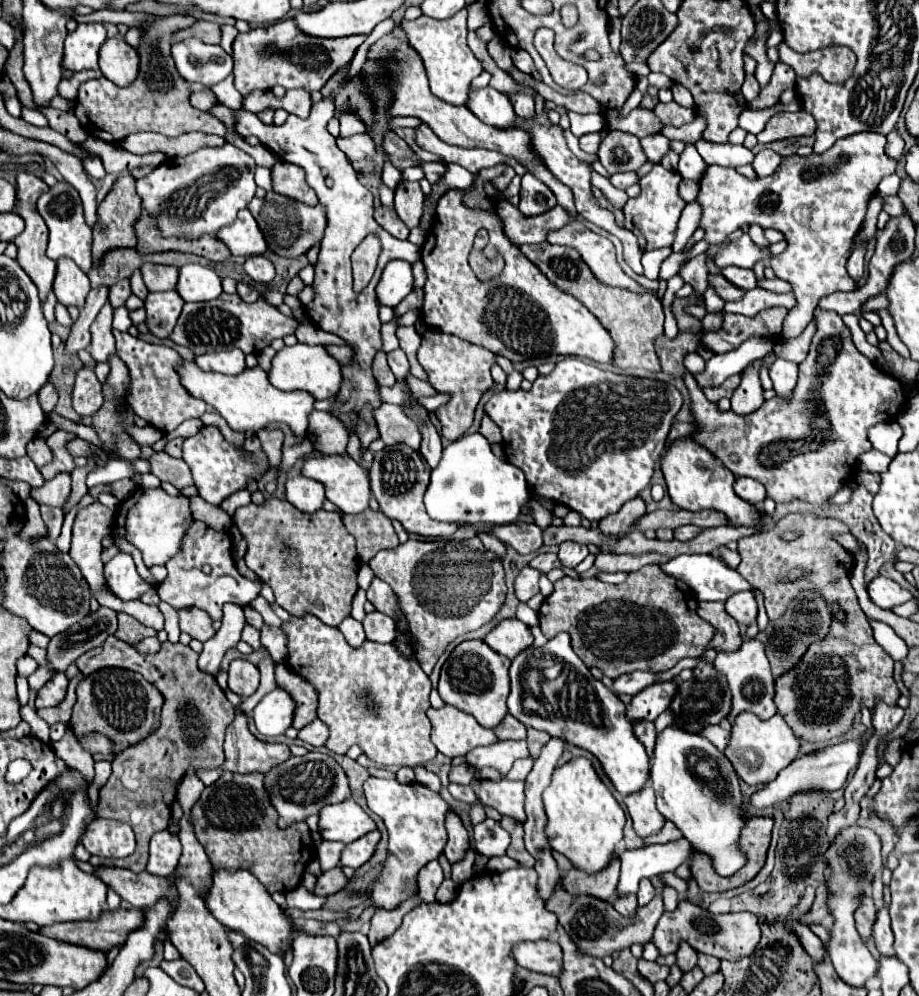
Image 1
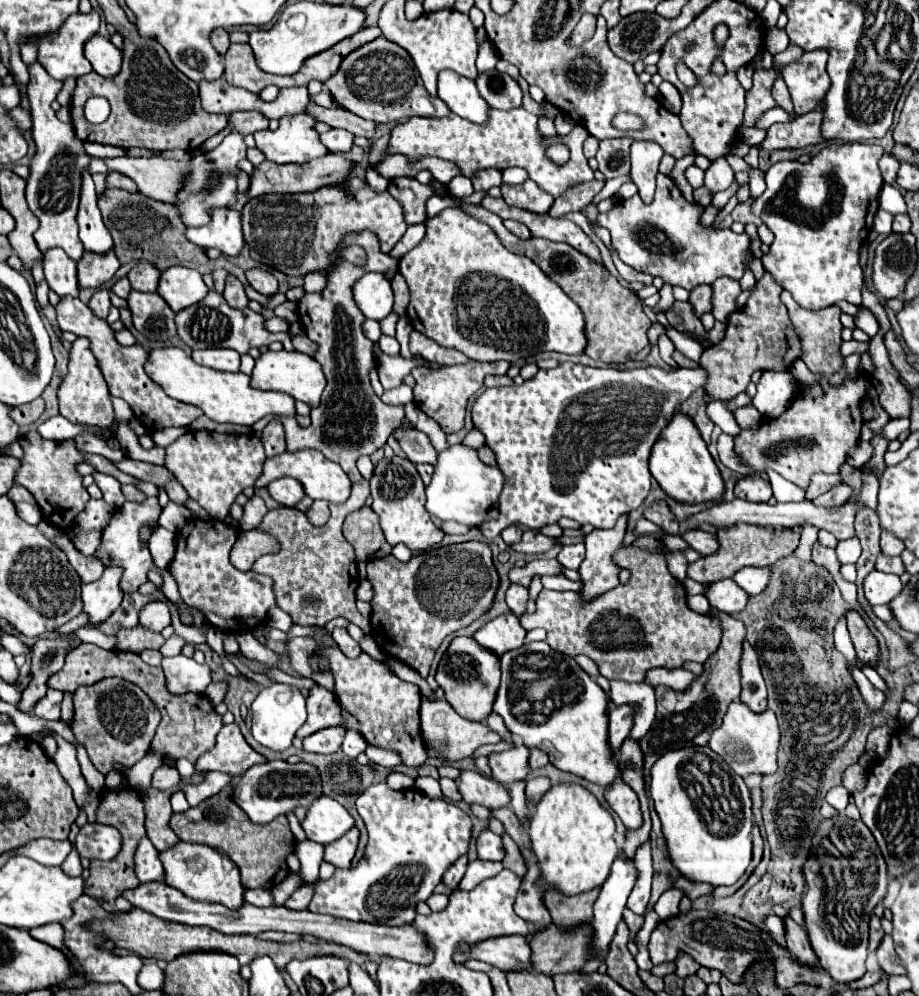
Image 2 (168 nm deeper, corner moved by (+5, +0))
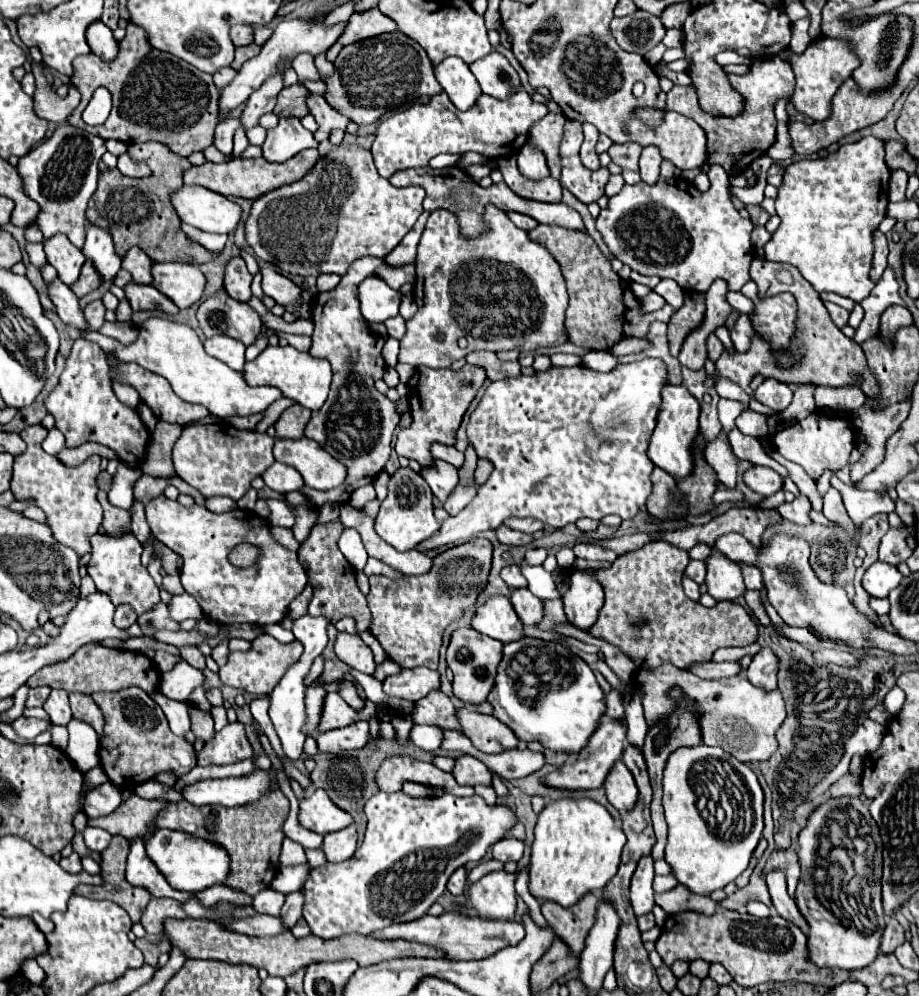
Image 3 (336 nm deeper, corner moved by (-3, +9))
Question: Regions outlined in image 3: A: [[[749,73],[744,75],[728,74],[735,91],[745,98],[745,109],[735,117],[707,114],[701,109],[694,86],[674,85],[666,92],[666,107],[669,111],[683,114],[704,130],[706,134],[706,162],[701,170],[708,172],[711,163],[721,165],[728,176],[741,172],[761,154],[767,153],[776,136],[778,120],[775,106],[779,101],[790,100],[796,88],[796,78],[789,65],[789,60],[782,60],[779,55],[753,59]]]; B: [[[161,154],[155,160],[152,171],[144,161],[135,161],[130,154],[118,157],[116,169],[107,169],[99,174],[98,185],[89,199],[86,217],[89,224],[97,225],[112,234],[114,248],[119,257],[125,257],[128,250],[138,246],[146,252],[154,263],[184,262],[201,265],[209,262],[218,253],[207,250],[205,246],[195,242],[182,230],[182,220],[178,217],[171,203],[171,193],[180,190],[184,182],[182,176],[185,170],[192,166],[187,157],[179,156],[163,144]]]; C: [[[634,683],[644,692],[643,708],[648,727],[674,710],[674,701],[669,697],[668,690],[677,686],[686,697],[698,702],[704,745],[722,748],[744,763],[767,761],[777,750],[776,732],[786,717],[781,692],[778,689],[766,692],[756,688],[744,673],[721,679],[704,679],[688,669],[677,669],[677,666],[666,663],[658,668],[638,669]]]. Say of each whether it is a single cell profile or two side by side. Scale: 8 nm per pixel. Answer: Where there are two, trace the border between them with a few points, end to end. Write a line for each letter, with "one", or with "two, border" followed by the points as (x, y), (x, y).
A: one
B: two, border (116, 169), (124, 175), (137, 178), (151, 174)
C: one

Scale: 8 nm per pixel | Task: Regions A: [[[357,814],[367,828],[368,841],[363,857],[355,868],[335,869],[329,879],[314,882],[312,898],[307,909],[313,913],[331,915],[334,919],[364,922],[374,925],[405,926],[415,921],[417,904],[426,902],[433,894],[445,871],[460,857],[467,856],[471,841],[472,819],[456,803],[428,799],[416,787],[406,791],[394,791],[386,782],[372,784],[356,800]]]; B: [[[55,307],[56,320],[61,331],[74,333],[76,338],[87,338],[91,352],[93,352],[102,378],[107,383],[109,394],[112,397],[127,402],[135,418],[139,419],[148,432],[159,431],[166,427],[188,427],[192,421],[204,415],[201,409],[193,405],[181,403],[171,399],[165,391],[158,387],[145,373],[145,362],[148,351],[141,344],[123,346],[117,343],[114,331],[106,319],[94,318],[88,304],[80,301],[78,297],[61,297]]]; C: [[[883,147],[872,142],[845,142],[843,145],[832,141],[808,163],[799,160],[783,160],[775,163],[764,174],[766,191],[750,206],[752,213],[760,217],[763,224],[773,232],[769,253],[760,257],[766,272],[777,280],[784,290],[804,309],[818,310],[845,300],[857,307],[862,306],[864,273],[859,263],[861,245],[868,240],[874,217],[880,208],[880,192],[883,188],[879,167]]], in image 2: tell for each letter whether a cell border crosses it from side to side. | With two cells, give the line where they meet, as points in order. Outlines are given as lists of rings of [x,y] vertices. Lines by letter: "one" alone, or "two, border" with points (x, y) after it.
A: one
B: one
C: one

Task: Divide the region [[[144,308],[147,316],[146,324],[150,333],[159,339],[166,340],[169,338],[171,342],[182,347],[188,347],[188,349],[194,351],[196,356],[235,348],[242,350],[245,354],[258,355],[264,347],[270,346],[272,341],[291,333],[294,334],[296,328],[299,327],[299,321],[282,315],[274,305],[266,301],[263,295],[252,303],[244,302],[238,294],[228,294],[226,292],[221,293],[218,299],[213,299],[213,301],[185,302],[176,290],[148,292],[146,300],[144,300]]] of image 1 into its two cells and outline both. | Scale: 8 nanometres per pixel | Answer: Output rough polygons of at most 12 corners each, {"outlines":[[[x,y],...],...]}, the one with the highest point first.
{"outlines":[[[176,290],[148,292],[149,332],[168,339],[184,299]],[[263,295],[185,302],[169,339],[258,355],[299,321]]]}

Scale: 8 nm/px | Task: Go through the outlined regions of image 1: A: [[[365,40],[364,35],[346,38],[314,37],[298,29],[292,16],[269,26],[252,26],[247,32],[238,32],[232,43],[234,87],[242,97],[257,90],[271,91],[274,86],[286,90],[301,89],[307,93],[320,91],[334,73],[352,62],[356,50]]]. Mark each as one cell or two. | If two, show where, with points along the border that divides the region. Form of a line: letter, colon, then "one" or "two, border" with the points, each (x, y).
A: one

